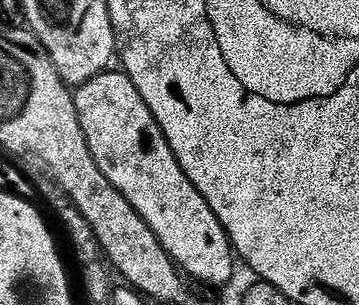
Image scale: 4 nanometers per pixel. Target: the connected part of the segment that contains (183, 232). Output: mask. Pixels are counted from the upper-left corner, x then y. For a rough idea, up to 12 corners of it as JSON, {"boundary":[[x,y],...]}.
{"boundary":[[132,80],[74,93],[98,171],[177,269],[226,284],[227,233]]}

